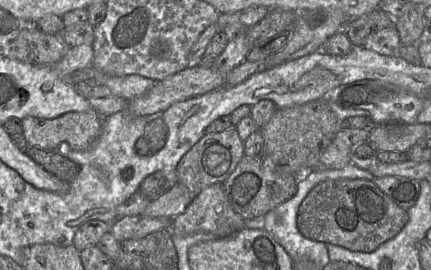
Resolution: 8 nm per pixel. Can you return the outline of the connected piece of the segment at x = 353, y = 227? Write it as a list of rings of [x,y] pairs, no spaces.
[[[336,179],[317,184],[302,201],[297,226],[303,236],[351,251],[373,252],[395,237],[408,222],[404,210],[369,180]]]

